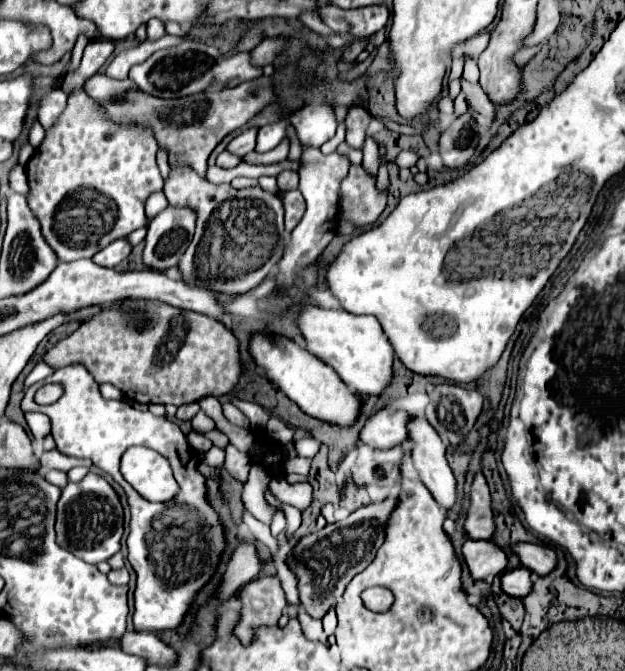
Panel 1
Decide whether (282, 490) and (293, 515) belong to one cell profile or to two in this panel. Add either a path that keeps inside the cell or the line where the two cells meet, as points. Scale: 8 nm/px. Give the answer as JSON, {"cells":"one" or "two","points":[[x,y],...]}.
{"cells":"two","points":[[268,488],[271,496],[277,498],[279,502],[294,506],[303,512]]}

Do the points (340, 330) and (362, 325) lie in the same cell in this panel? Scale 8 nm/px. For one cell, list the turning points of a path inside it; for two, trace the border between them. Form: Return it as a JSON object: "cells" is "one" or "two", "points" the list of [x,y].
{"cells":"one","points":[[351,324]]}

